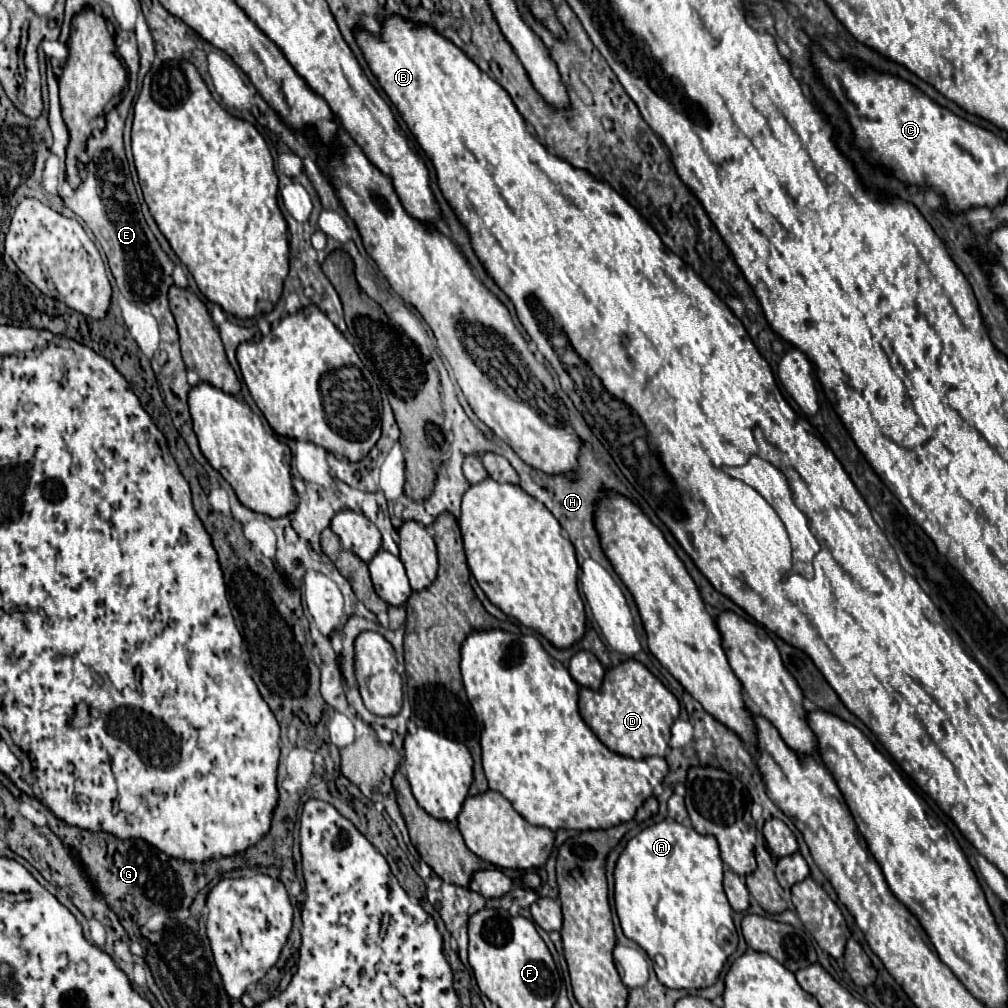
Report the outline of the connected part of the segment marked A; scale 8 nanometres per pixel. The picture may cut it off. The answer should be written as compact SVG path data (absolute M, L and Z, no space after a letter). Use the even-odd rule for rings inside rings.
M674 820L656 822L630 838L616 862L614 904L620 926L626 938L638 942L650 958L654 958L656 954L664 956L666 966L654 970L658 980L668 988L692 990L712 986L726 958L736 950L738 934L732 922L732 908L722 888L722 866L724 864L714 836L698 834L692 826L678 824ZM720 928L728 930L726 940L720 940Z

